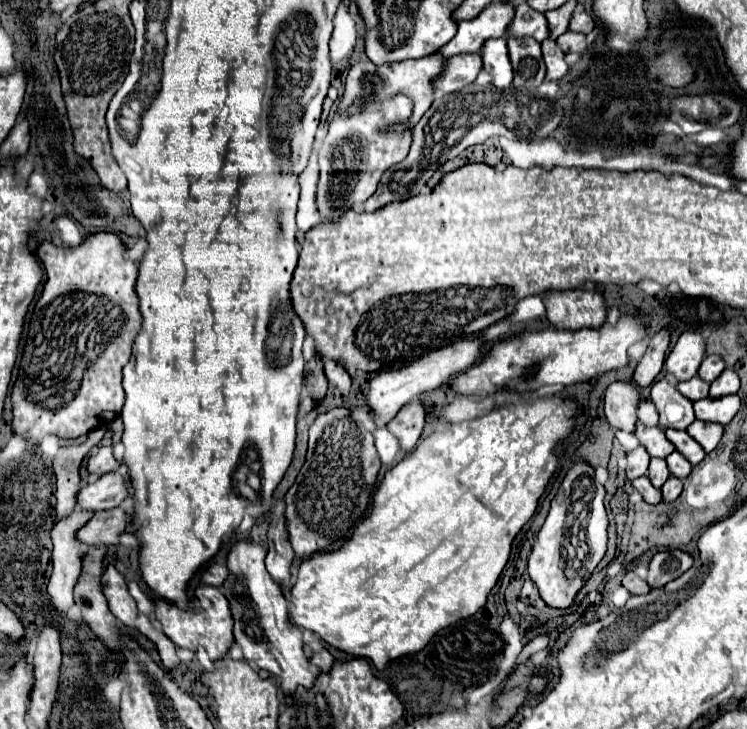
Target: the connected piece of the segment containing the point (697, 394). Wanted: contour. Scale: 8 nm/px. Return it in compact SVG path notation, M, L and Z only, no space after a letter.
M693 377L691 381L683 381L677 385L677 389L681 391L681 395L685 395L689 401L699 401L703 397L707 397L709 393L709 385L699 379L699 377Z

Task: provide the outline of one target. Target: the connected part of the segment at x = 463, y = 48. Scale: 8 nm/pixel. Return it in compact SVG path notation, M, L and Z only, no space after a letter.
M499 1L489 3L475 19L459 21L455 37L439 47L437 55L453 57L461 53L477 53L485 39L505 37L507 27L513 19L513 5L499 5Z

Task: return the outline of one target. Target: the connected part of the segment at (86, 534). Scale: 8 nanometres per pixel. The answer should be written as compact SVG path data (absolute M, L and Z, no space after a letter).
M123 509L97 511L83 527L75 531L75 539L83 547L117 545L117 537L127 523L129 523L129 515Z

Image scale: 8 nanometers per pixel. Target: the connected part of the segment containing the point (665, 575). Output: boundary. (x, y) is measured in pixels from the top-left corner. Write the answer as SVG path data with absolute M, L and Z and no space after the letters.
M669 549L669 551L659 551L653 555L649 563L649 573L647 573L647 583L651 589L663 587L669 581L681 577L687 569L691 569L693 559L681 549Z

